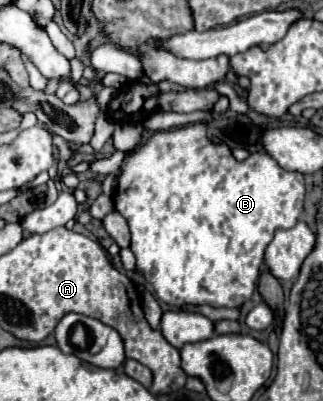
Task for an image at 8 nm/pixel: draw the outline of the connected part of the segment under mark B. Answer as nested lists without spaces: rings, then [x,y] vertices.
[[[190,124],[190,126],[168,130],[168,132],[156,132],[146,144],[138,146],[136,152],[126,154],[126,158],[122,162],[122,176],[118,178],[118,188],[114,192],[114,208],[128,222],[128,228],[132,234],[130,250],[136,256],[136,272],[152,284],[160,302],[164,302],[172,308],[180,308],[184,304],[192,304],[192,306],[210,304],[214,308],[240,308],[256,290],[256,280],[258,280],[260,268],[264,264],[264,250],[272,242],[274,232],[296,226],[298,216],[304,210],[304,196],[306,196],[306,188],[304,188],[302,174],[282,170],[278,166],[278,162],[274,162],[274,158],[270,158],[268,154],[250,154],[250,158],[246,158],[244,162],[238,162],[225,143],[212,144],[208,140],[204,124]]]

